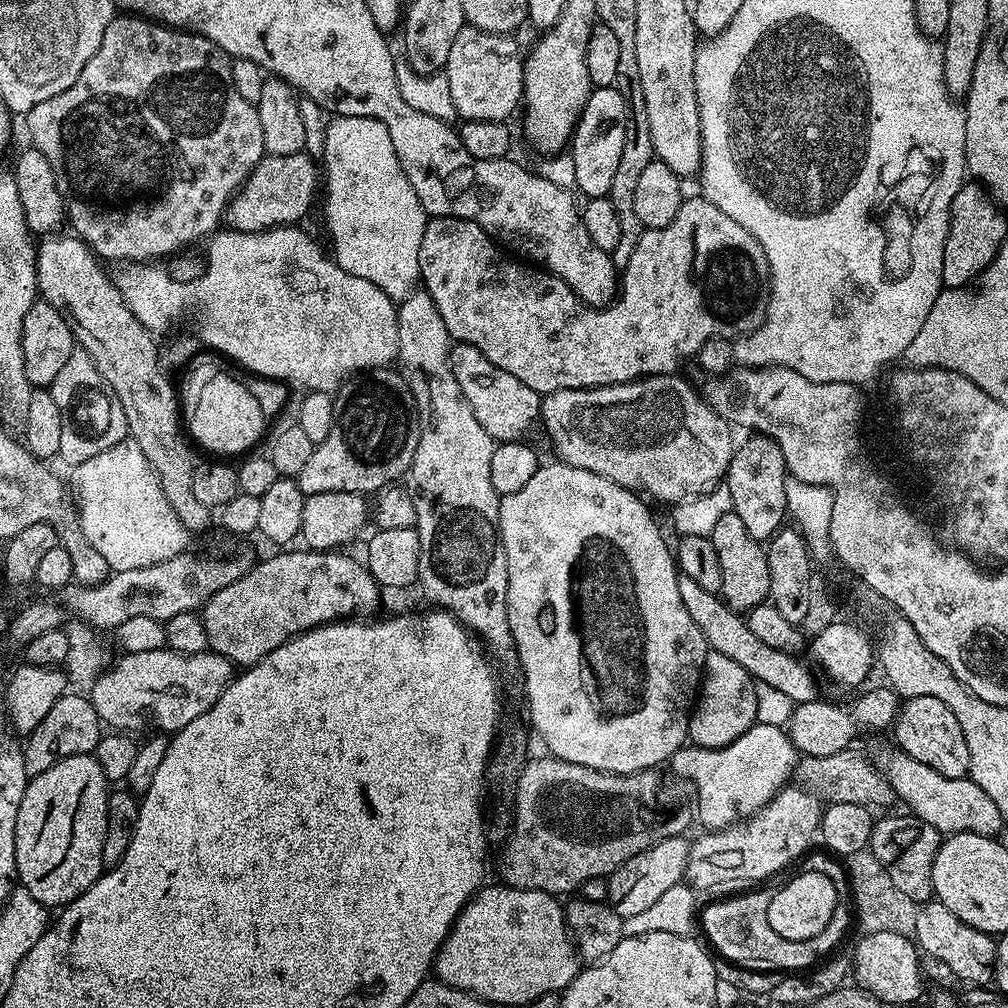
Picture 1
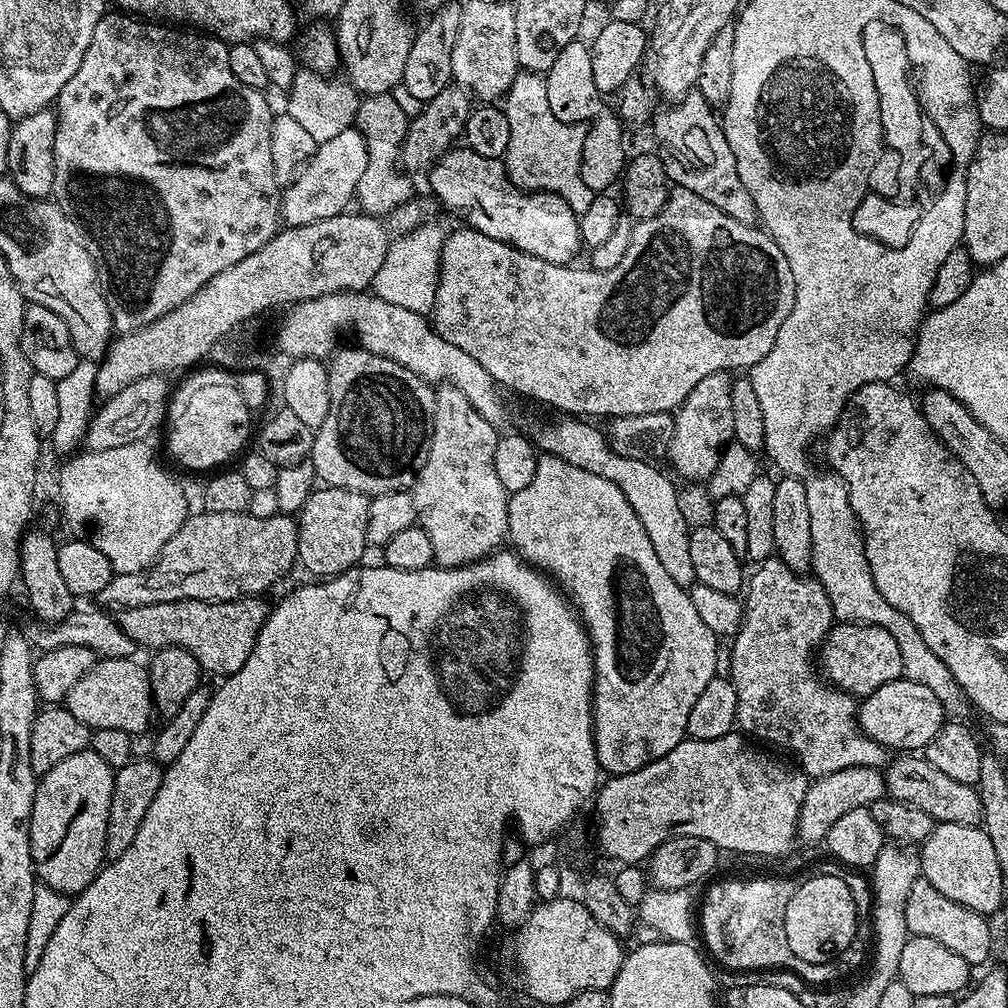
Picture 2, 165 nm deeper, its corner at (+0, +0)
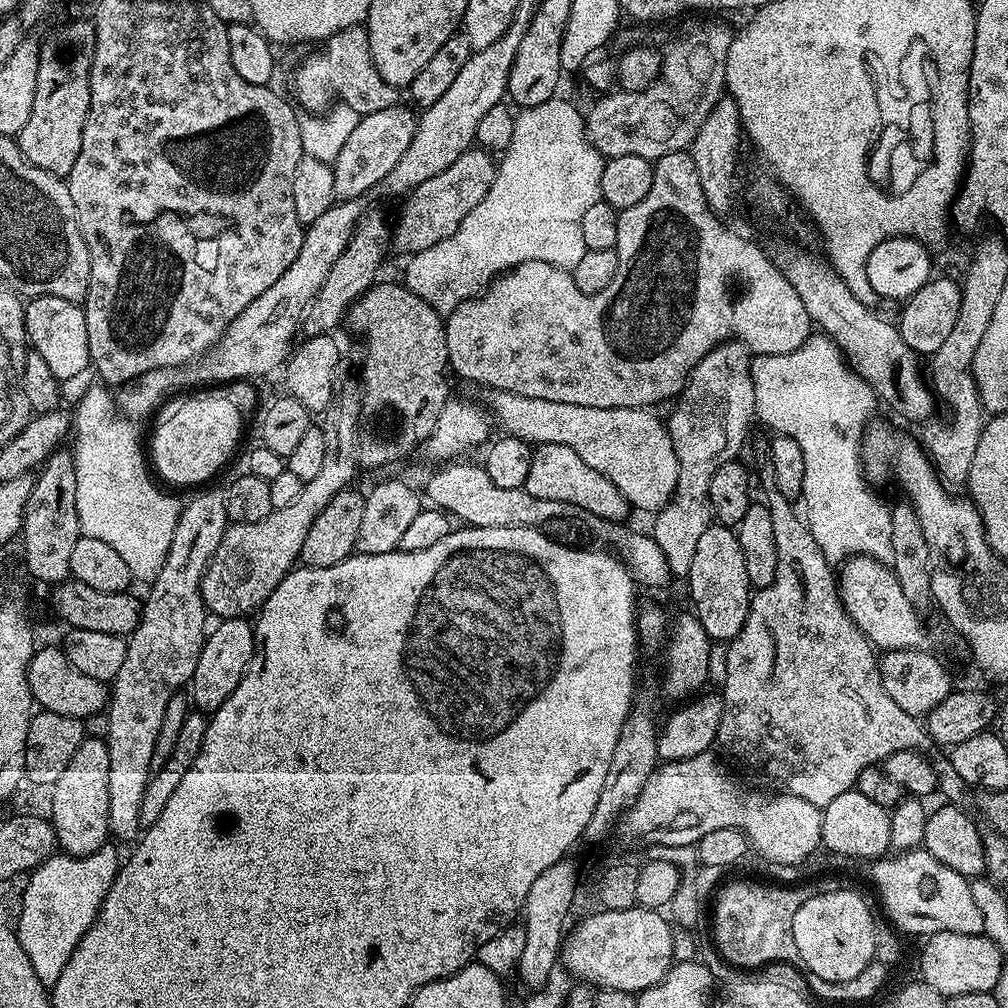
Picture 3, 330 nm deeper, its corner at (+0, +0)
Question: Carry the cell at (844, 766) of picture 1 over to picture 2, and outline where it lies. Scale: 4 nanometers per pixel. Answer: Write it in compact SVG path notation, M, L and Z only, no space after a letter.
M900 754L887 765L886 792L891 799L930 814L934 822L977 826L984 818L982 802L975 787L942 774L942 770L930 766L930 762L920 754Z

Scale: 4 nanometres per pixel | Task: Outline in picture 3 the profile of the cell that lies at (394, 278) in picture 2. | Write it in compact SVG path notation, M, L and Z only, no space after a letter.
M553 98L542 102L542 106L530 106L516 112L514 138L510 138L510 146L499 157L496 165L496 177L490 186L490 190L486 190L486 198L482 198L482 202L478 202L478 206L474 206L474 210L470 210L470 214L466 214L466 218L462 218L462 226L458 226L458 230L454 230L454 234L450 238L442 238L442 242L430 246L430 250L411 253L409 260L412 261L409 262L408 269L404 272L403 283L411 292L418 294L418 298L422 298L422 302L430 302L430 306L434 306L436 312L441 314L452 312L462 302L466 302L472 296L480 295L496 277L501 276L503 272L509 272L510 269L522 262L530 260L550 262L559 268L571 270L581 260L582 254L588 251L586 242L582 242L582 220L586 215L586 210L590 210L590 206L594 206L594 202L601 199L600 187L602 186L602 170L604 169L605 157L601 156L600 151L588 141L585 113L583 111L579 112L570 101L560 99Z

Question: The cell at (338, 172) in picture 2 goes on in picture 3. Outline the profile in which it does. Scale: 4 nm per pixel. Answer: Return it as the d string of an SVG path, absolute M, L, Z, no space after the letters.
M398 102L386 110L374 110L374 114L361 116L358 126L350 130L350 138L346 138L338 158L331 164L337 201L361 199L365 195L363 192L375 189L398 164L398 158L402 158L414 136L418 119L417 113L408 108Z

